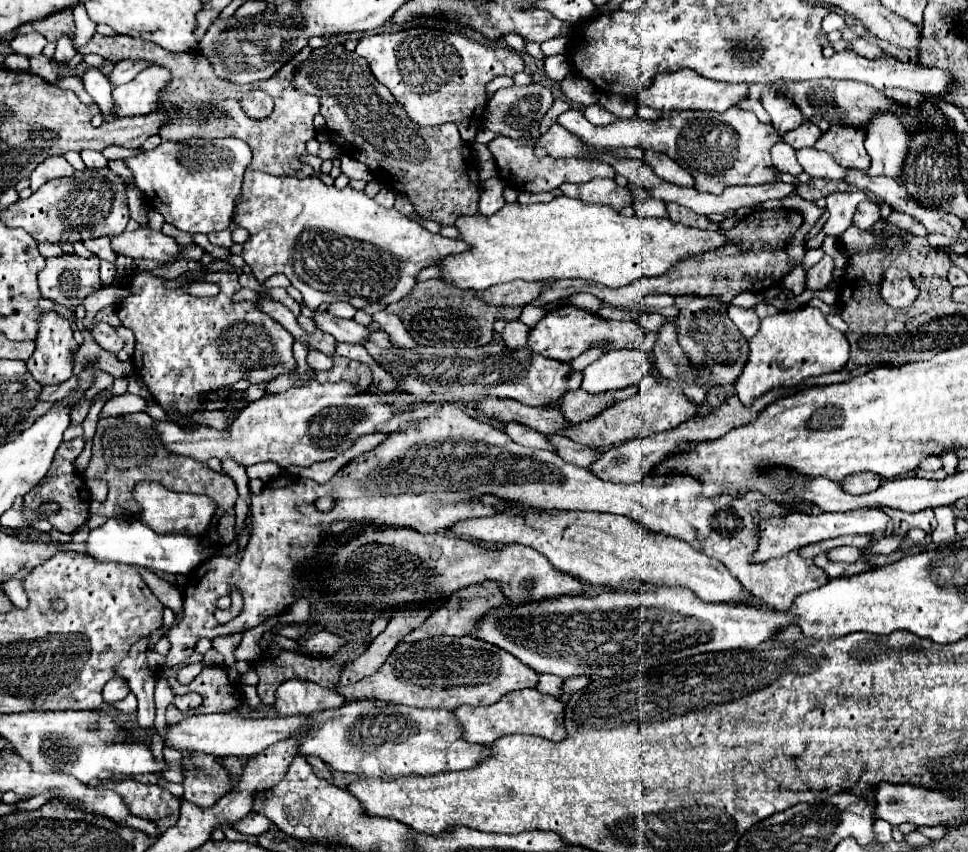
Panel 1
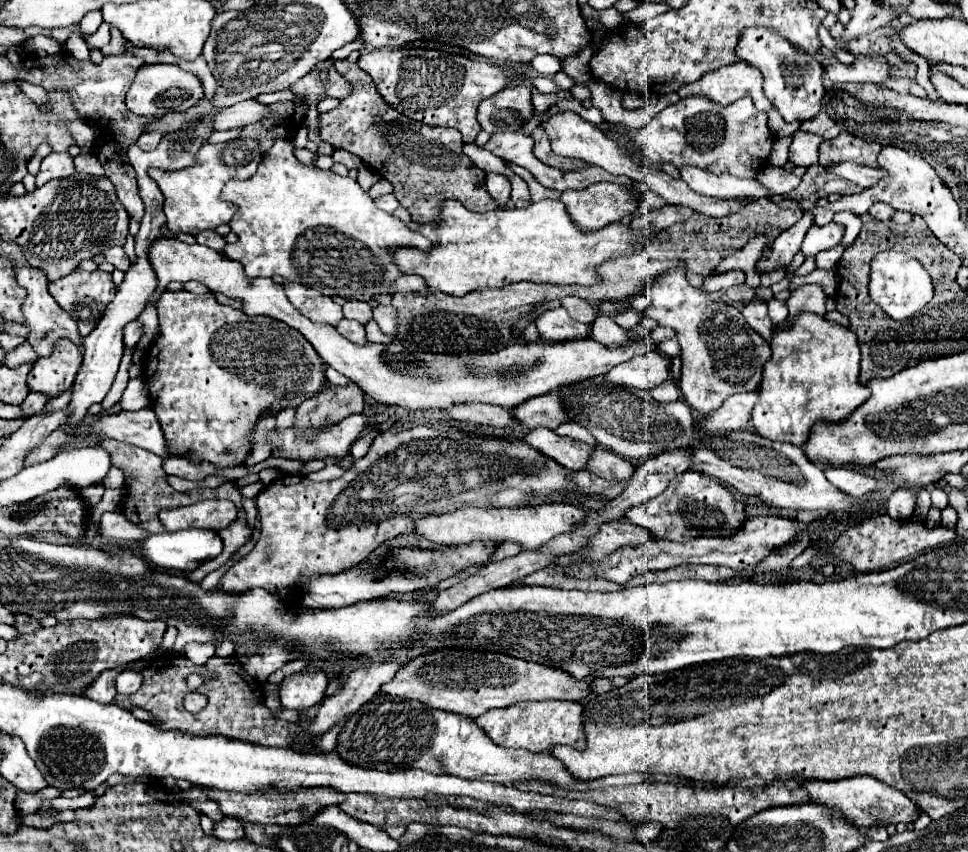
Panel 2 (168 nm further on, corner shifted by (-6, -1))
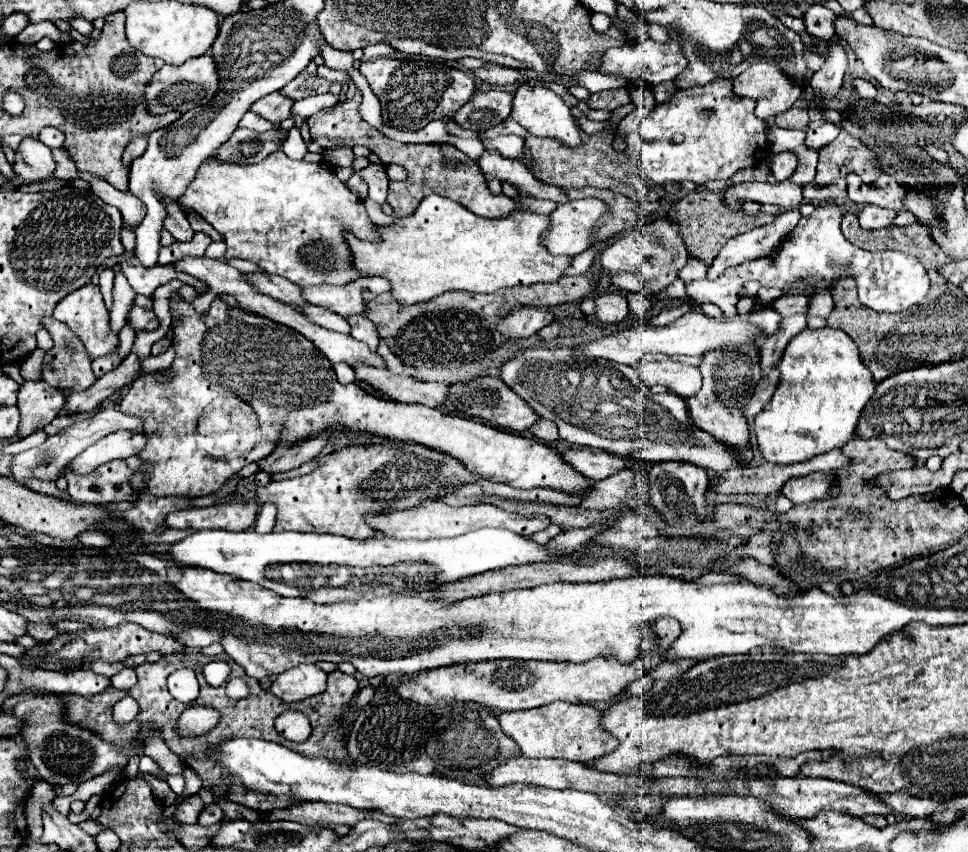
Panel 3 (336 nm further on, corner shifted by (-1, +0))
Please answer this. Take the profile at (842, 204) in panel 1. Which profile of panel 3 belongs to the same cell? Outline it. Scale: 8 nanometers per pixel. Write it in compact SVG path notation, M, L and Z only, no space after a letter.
M819 206L815 208L815 212L811 216L805 216L799 220L799 224L793 228L793 232L785 238L785 242L767 258L759 258L747 264L739 264L733 268L727 268L717 280L699 280L699 282L689 282L687 294L697 300L697 302L713 302L723 310L725 318L735 318L737 316L737 300L739 300L739 288L747 282L747 280L757 280L761 286L771 286L771 288L785 288L785 286L795 286L793 294L807 294L805 286L809 288L831 288L837 280L845 278L845 276L853 276L857 280L857 290L859 290L859 302L875 312L905 312L911 306L919 304L927 292L929 292L929 276L923 268L923 264L909 254L903 252L895 252L895 250L883 250L883 252L867 252L861 250L847 242L843 232L841 232L841 216L843 210L839 206Z

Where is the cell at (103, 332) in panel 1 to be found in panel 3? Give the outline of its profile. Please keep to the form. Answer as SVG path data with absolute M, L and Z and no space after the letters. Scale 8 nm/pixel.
M135 306L131 310L129 324L133 326L135 332L141 332L141 330L155 330L159 326L159 320L157 320L157 316L151 310L145 310L145 308Z

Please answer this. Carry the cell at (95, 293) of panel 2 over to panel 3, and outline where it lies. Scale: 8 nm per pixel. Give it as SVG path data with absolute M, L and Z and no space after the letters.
M91 282L81 286L81 288L77 288L77 290L73 290L71 294L67 294L55 306L53 316L55 316L55 320L65 322L69 328L73 328L73 332L83 340L83 344L85 344L85 348L87 348L91 358L105 356L107 352L113 352L117 348L117 344L119 344L119 338L111 336L111 332L107 332L107 308L105 308L105 302L103 302L99 286L95 286Z

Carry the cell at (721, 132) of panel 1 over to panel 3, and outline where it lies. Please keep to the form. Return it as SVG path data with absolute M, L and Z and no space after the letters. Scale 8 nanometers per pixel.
M728 79L677 90L641 122L643 144L637 164L639 172L653 184L729 180L737 170L755 164L757 148L767 140L765 122L755 118L753 108L755 102L751 98L739 98L731 92Z

